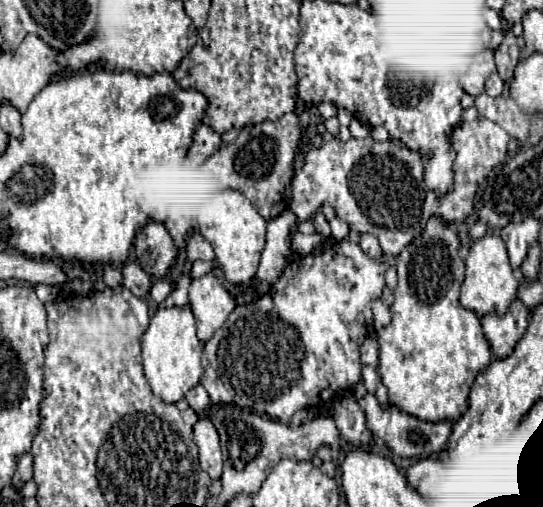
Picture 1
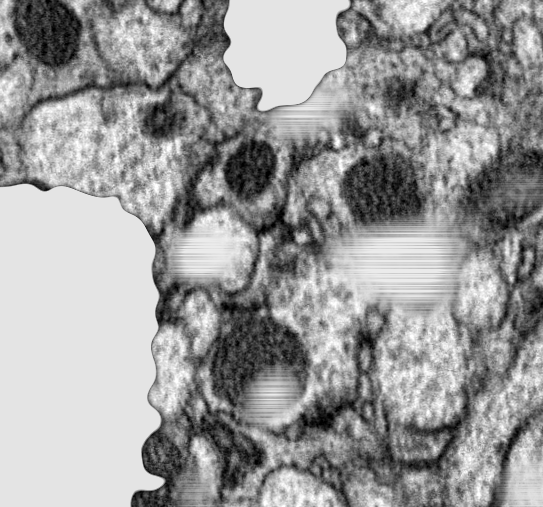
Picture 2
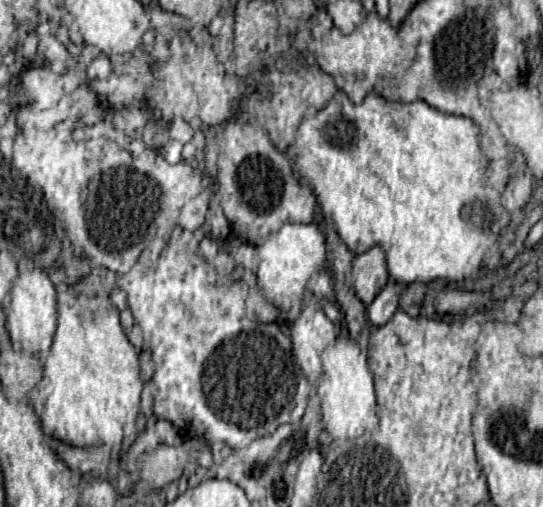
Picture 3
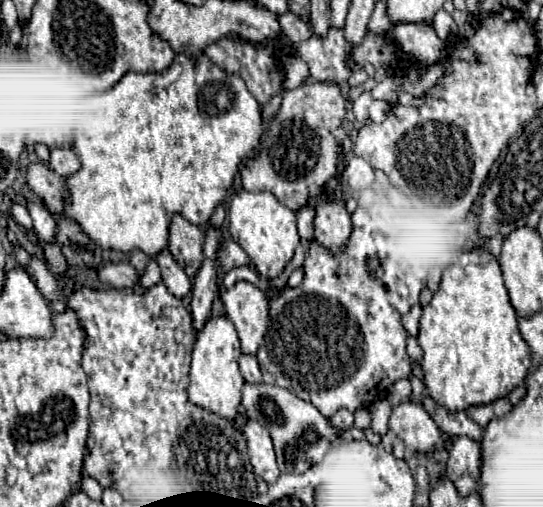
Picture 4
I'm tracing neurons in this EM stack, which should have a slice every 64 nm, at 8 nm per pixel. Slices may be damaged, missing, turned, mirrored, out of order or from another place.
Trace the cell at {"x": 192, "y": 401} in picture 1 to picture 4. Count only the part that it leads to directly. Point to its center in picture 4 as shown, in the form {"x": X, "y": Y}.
{"x": 251, "y": 370}

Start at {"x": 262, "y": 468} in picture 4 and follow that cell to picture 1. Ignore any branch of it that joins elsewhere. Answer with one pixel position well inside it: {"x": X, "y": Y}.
{"x": 209, "y": 442}

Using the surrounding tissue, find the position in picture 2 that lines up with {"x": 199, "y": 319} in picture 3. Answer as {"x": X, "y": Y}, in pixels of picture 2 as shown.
{"x": 310, "y": 306}

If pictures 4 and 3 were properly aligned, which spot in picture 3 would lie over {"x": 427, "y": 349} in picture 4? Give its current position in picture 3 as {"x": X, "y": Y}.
{"x": 137, "y": 392}

